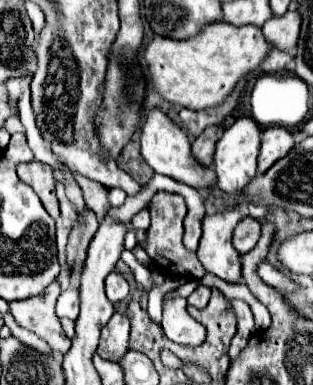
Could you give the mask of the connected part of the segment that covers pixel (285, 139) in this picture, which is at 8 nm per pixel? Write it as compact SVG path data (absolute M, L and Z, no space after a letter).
M263 129L261 131L261 149L257 157L257 173L265 173L273 161L285 157L289 149L295 145L291 133L287 129Z

